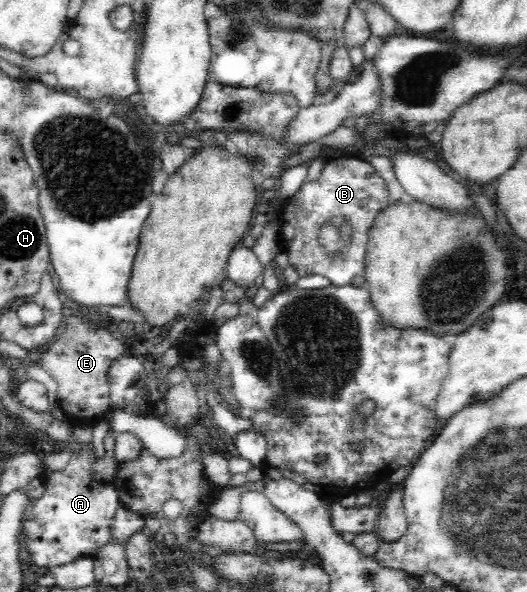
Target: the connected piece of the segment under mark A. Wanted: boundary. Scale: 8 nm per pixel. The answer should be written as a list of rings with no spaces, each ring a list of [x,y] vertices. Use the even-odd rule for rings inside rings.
[[[74,426],[74,437],[79,441],[79,452],[72,455],[70,463],[64,471],[42,473],[41,479],[44,485],[44,493],[40,498],[29,500],[21,519],[23,526],[23,541],[34,563],[38,567],[58,567],[82,558],[94,558],[95,553],[108,541],[111,536],[111,520],[115,511],[119,508],[117,488],[111,483],[102,483],[97,475],[94,475],[92,465],[96,461],[92,446],[93,426]]]

